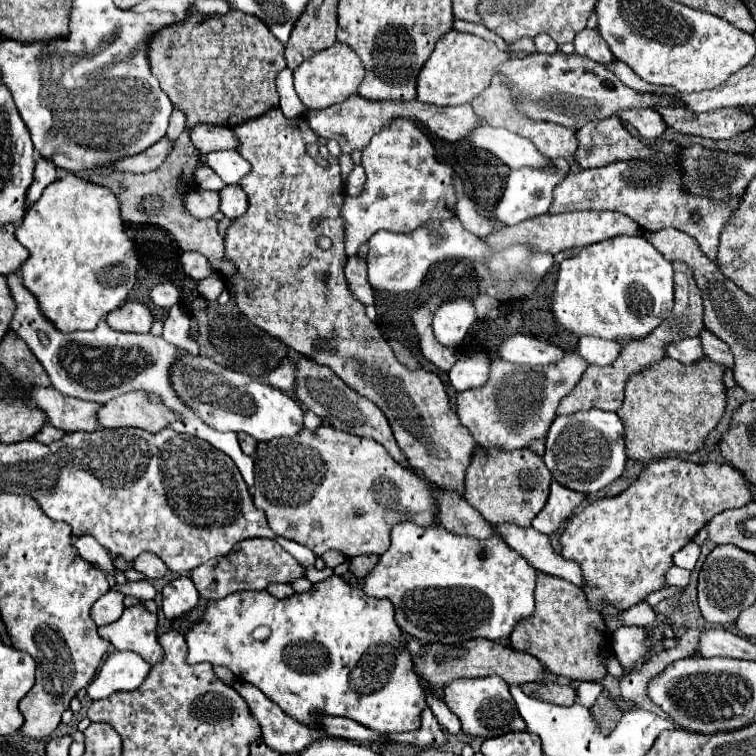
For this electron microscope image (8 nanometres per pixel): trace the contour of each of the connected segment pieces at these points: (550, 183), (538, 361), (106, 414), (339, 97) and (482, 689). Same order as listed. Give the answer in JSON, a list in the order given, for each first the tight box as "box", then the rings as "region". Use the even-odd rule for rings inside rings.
[{"box":[494,157,570,225],"region":[[[560,157],[560,159],[556,159],[556,167],[558,167],[558,173],[546,173],[546,171],[536,171],[536,169],[528,169],[528,167],[512,171],[508,177],[506,189],[502,193],[502,199],[494,209],[496,219],[500,219],[504,225],[518,225],[526,219],[548,213],[548,207],[552,203],[552,191],[558,183],[564,181],[564,177],[570,169],[570,163],[568,163],[568,159]]]},{"box":[496,333,564,365],"region":[[[516,333],[512,337],[506,337],[498,347],[496,353],[500,359],[518,363],[518,365],[548,365],[562,359],[564,351],[560,347],[554,347],[546,341],[540,341],[530,335]]]},{"box":[96,391,176,433],"region":[[[136,391],[104,403],[96,417],[102,427],[140,427],[150,433],[158,433],[168,427],[168,423],[176,421],[176,415],[166,409],[158,397]]]},{"box":[294,41,364,109],"region":[[[336,41],[326,51],[318,51],[312,59],[304,61],[294,71],[294,85],[300,101],[306,105],[306,109],[326,109],[330,105],[346,101],[350,95],[356,93],[360,79],[364,77],[364,65],[358,59],[358,55],[344,43]]]},{"box":[444,677,526,737],"region":[[[496,677],[488,679],[458,679],[444,689],[444,703],[462,721],[462,731],[472,737],[498,737],[508,731],[526,731],[524,719],[516,711],[516,703],[508,691],[508,685]]]}]

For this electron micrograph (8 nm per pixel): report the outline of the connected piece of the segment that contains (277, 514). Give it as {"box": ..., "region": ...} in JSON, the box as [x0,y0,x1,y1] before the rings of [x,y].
{"box":[254,425,436,557],"region":[[[320,425],[316,431],[302,427],[292,437],[258,443],[254,455],[254,475],[254,505],[266,513],[268,527],[284,539],[306,545],[314,555],[322,555],[330,549],[342,551],[346,557],[362,553],[382,555],[390,545],[390,529],[394,523],[412,519],[418,525],[430,525],[436,521],[432,491],[424,477],[414,471],[406,471],[374,439],[336,431],[330,425]]]}

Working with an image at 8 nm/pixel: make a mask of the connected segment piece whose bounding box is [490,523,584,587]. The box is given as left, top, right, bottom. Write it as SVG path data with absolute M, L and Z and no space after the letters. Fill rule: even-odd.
M490 523L496 533L502 535L502 539L522 553L538 571L548 573L552 577L560 577L564 581L570 581L578 587L584 587L584 577L580 571L578 563L570 563L562 555L558 555L552 545L548 535L532 529L532 527L518 527L516 523Z

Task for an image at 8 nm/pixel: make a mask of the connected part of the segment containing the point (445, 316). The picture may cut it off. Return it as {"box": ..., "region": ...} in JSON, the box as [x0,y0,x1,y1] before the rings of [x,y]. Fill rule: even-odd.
{"box":[432,297,476,349],"region":[[[460,297],[438,307],[432,319],[432,331],[440,345],[454,349],[464,341],[466,331],[474,321],[476,321],[474,305],[468,299]]]}

